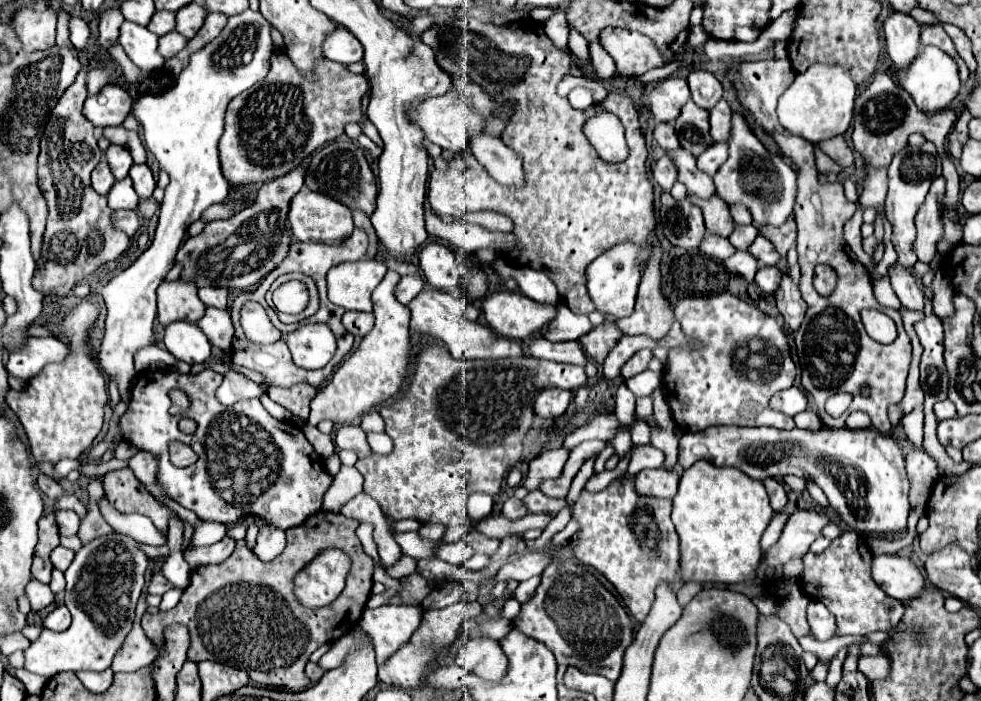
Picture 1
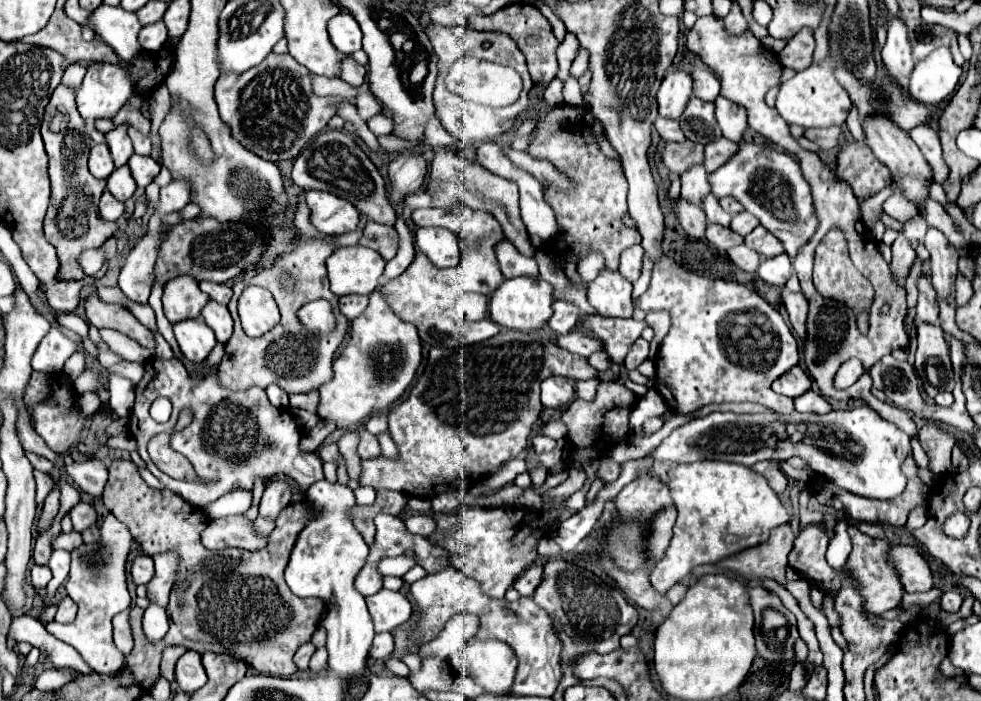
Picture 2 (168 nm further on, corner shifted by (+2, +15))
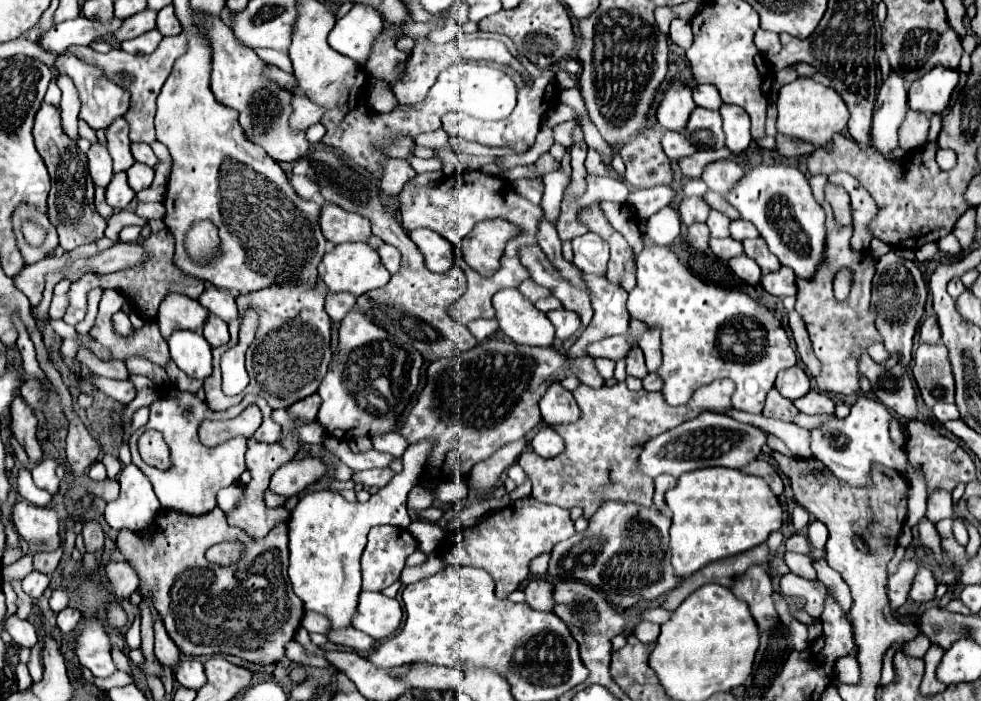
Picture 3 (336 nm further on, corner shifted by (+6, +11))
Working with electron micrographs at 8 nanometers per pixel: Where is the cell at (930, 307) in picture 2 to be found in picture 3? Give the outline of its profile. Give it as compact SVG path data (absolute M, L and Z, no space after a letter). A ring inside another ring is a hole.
M928 316L926 320L922 320L920 338L922 338L926 344L938 344L938 342L940 342L940 328L938 328L936 316Z

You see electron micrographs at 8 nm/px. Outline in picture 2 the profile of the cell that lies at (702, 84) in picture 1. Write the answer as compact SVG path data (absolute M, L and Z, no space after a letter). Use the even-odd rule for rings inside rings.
M704 64L692 68L692 80L694 80L694 96L714 102L716 96L720 94L720 80L718 76Z

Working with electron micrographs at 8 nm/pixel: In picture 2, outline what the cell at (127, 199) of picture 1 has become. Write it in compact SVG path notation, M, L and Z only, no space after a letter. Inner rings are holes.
M126 164L120 166L120 168L116 168L110 174L110 178L108 178L108 190L112 192L112 196L116 200L122 200L122 202L126 202L134 194L136 182L134 182L134 178L130 174L130 168Z

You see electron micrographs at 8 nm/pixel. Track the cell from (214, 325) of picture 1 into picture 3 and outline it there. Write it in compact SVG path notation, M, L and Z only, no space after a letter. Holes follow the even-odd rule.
M208 316L202 334L204 334L206 342L208 342L212 348L222 346L222 344L228 344L228 340L230 340L228 324L226 324L224 320L218 320L216 316Z

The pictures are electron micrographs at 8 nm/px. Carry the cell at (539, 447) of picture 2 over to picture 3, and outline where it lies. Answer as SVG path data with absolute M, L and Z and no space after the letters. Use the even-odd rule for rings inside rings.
M542 426L532 440L532 448L542 458L554 458L564 450L564 440L552 426Z

